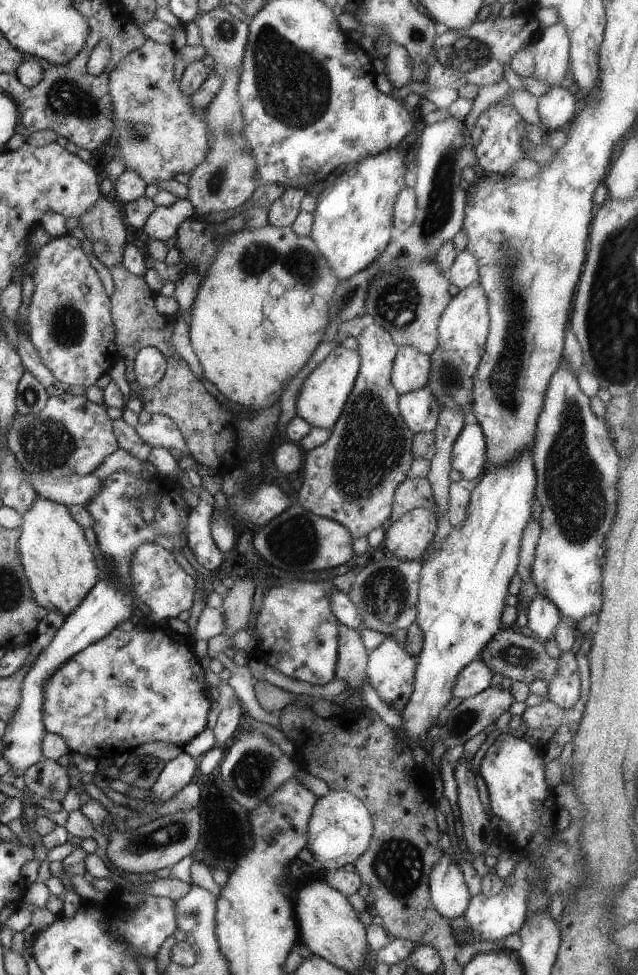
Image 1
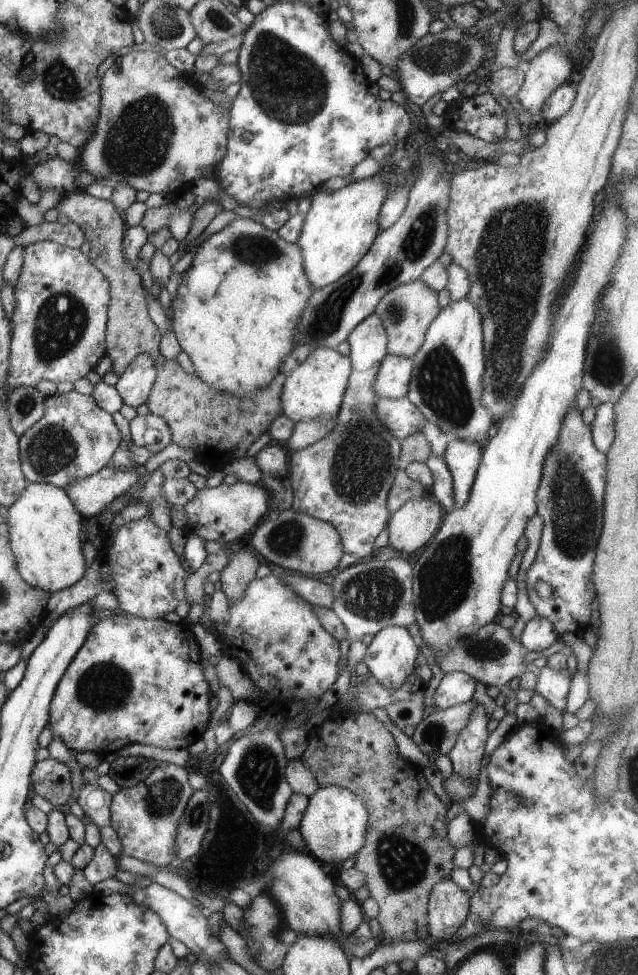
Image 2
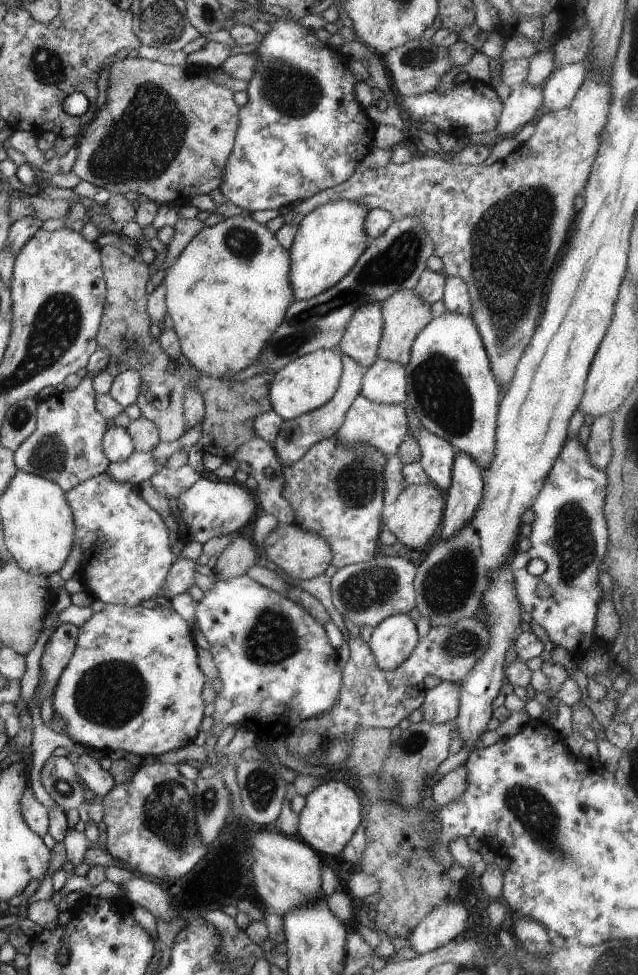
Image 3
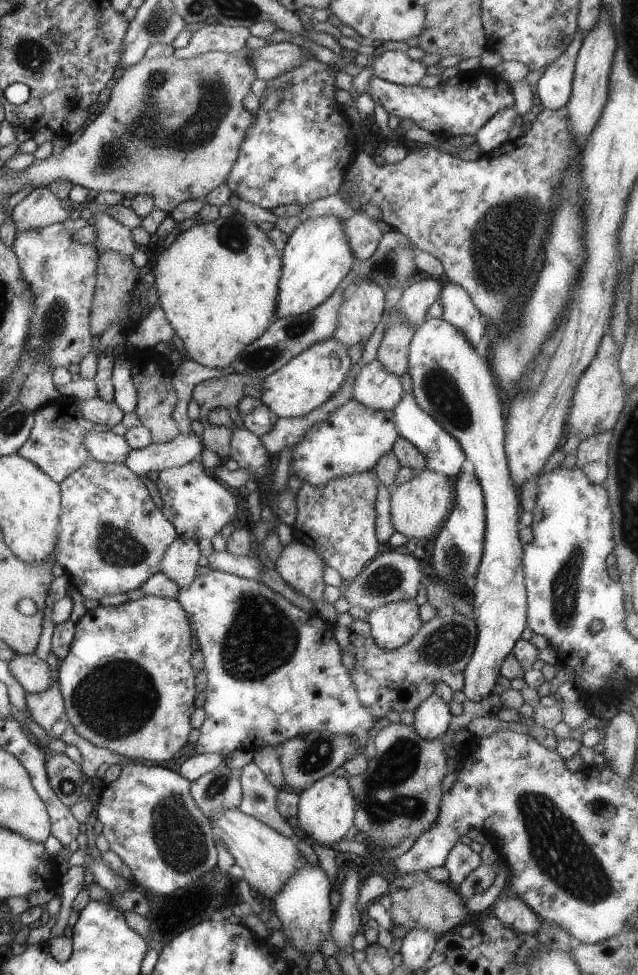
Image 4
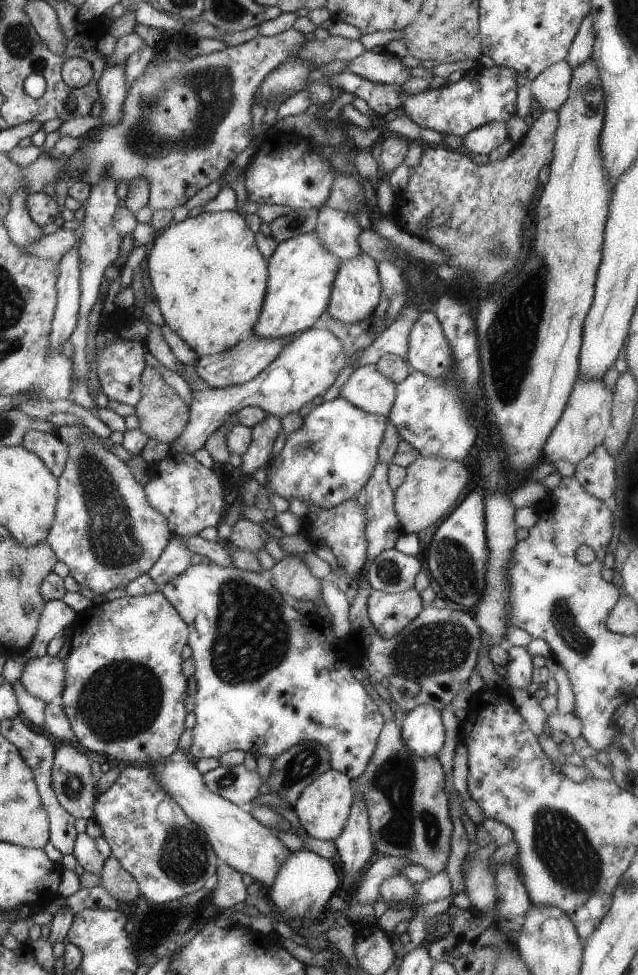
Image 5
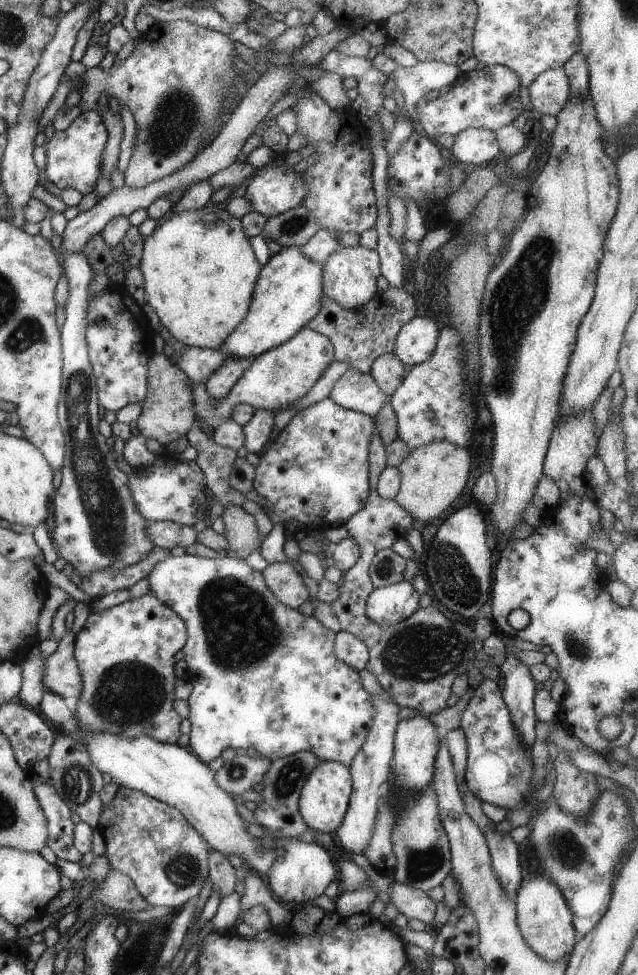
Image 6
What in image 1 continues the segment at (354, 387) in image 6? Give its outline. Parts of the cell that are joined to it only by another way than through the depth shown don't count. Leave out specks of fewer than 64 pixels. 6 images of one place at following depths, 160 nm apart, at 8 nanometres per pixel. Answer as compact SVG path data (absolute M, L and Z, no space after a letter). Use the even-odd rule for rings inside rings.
M412 346L397 347L393 359L390 381L399 394L425 386L430 374L430 356Z

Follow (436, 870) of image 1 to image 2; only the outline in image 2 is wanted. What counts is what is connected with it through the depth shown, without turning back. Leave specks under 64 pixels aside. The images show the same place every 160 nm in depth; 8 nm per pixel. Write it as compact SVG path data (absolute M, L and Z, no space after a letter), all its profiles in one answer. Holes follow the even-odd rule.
M450 878L437 882L427 900L427 936L435 940L446 940L467 920L469 894L456 886Z

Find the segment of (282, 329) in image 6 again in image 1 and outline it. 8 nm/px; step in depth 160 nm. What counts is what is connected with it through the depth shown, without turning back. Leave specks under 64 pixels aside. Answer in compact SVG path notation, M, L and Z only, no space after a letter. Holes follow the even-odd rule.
M401 145L387 148L375 156L357 160L350 171L341 173L332 184L326 186L315 200L312 210L312 229L309 236L329 263L336 279L342 281L364 269L376 259L389 244L394 229L392 206L405 182L405 158Z

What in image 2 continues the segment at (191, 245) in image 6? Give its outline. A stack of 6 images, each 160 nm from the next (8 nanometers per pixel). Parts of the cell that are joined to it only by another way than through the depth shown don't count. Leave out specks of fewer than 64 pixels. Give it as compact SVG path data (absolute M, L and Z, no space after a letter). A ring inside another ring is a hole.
M235 217L219 232L211 234L206 240L204 240L197 248L193 255L191 263L187 270L181 272L180 282L175 292L175 296L172 301L172 314L171 327L173 328L173 336L179 344L182 352L187 354L189 360L191 360L191 366L195 368L196 376L205 384L209 384L211 388L227 392L229 394L235 394L239 397L242 395L254 396L255 392L260 392L263 386L267 386L273 378L278 374L279 368L281 368L281 362L287 358L287 354L293 350L293 332L295 332L295 326L297 326L297 320L299 320L299 314L307 302L307 298L311 296L311 284L307 282L305 278L305 272L303 272L303 266L301 266L301 252L297 248L296 244L289 244L279 238L279 234L276 231L269 231L261 224L253 222L247 218Z

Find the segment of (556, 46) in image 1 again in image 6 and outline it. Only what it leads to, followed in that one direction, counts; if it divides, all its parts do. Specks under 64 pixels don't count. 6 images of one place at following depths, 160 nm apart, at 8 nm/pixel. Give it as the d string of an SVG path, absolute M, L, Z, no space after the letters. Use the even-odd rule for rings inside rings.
M467 127L454 136L451 152L457 162L485 165L499 151L496 134L489 129Z

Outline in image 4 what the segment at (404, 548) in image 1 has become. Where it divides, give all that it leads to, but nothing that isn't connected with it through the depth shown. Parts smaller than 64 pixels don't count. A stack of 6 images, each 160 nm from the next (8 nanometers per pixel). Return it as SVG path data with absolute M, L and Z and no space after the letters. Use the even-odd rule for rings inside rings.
M427 468L393 488L390 494L390 517L395 532L410 538L427 538L443 522L453 494L453 480Z

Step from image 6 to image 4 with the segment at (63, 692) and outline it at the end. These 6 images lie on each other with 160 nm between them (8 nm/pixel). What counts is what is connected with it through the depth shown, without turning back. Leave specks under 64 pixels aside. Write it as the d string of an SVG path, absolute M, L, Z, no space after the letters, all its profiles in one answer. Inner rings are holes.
M13 655L7 662L11 676L27 693L40 693L47 690L49 684L49 668L47 663L32 655Z

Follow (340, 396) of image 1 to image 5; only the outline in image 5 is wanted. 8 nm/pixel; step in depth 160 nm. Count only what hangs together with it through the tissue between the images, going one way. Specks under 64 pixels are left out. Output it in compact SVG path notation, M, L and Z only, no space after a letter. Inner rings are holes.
M307 328L289 339L281 352L271 360L257 376L241 385L228 385L219 389L208 386L191 391L188 422L179 437L170 443L173 454L193 455L199 448L205 447L215 428L223 426L232 415L247 406L255 406L266 415L282 418L289 412L301 411L306 402L319 401L324 392L333 384L343 369L347 357L339 340L325 329Z

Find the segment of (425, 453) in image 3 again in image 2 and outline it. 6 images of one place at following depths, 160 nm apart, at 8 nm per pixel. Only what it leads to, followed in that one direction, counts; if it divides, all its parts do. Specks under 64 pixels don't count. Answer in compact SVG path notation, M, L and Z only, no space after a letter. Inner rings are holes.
M429 454L429 458L425 460L425 466L431 472L433 484L431 484L431 492L437 498L438 504L442 507L443 515L451 511L453 506L453 488L452 478L444 459Z

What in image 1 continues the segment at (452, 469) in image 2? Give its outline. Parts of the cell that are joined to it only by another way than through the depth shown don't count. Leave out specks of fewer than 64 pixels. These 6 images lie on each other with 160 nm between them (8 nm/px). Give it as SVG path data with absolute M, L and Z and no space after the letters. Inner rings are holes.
M477 423L465 425L450 450L451 466L457 470L466 485L479 478L486 467L484 434Z

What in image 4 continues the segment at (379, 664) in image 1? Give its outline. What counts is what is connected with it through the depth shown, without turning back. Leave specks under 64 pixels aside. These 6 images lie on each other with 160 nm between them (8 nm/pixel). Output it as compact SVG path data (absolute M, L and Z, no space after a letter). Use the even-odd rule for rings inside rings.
M414 599L382 604L367 613L370 635L377 648L393 651L403 646L421 626Z

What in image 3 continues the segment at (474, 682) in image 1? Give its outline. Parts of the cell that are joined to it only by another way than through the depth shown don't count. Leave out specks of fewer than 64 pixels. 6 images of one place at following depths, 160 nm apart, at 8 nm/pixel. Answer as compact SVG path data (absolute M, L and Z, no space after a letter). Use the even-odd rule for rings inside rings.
M439 681L426 689L421 703L422 719L431 724L451 721L457 716L460 699L460 687L451 681Z

